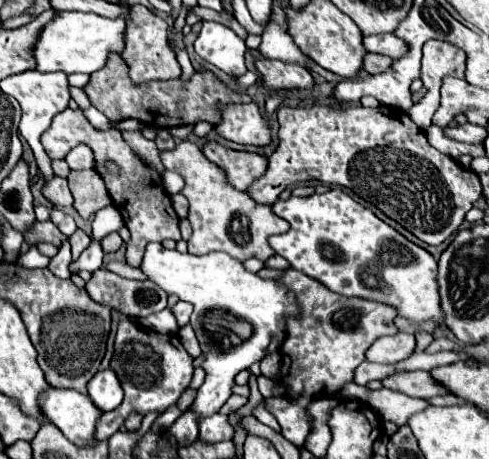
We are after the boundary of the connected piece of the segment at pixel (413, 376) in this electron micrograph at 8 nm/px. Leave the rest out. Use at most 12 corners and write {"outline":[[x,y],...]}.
{"outline":[[426,371],[398,373],[382,381],[408,397],[448,395]]}

